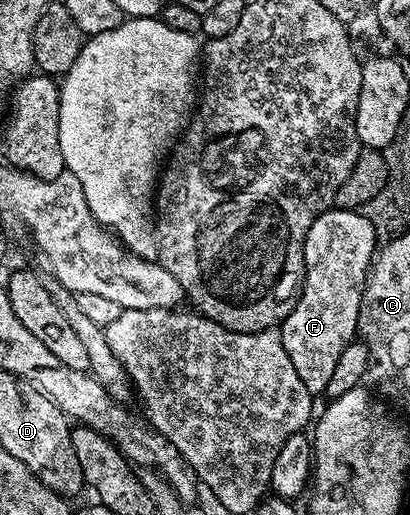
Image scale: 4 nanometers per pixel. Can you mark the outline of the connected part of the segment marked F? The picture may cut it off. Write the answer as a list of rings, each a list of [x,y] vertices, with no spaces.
[[[331,208],[318,215],[304,240],[306,274],[298,303],[280,327],[282,343],[311,396],[325,395],[340,352],[355,341],[362,293],[376,254],[372,224],[358,210]]]

